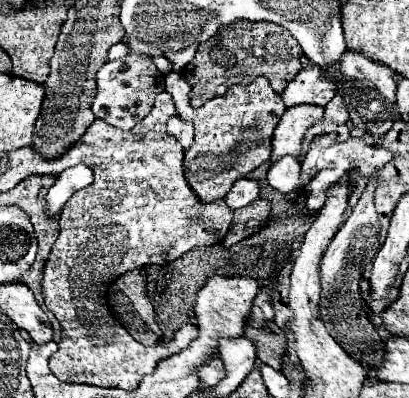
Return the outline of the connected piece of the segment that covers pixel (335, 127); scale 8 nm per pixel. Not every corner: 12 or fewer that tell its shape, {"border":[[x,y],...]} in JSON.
{"border":[[343,97],[324,107],[324,118],[307,130],[302,140],[305,159],[315,135],[337,133],[350,137],[349,112]]}

